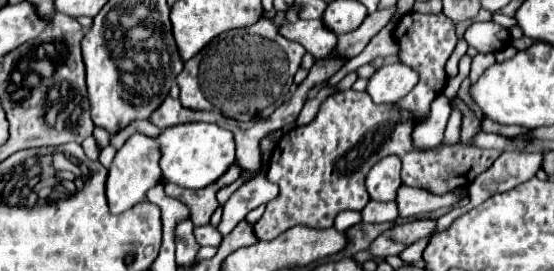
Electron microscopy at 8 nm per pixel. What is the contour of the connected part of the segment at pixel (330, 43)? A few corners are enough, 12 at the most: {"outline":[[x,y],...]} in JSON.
{"outline":[[323,21],[279,29],[315,59],[327,57],[337,35]]}

